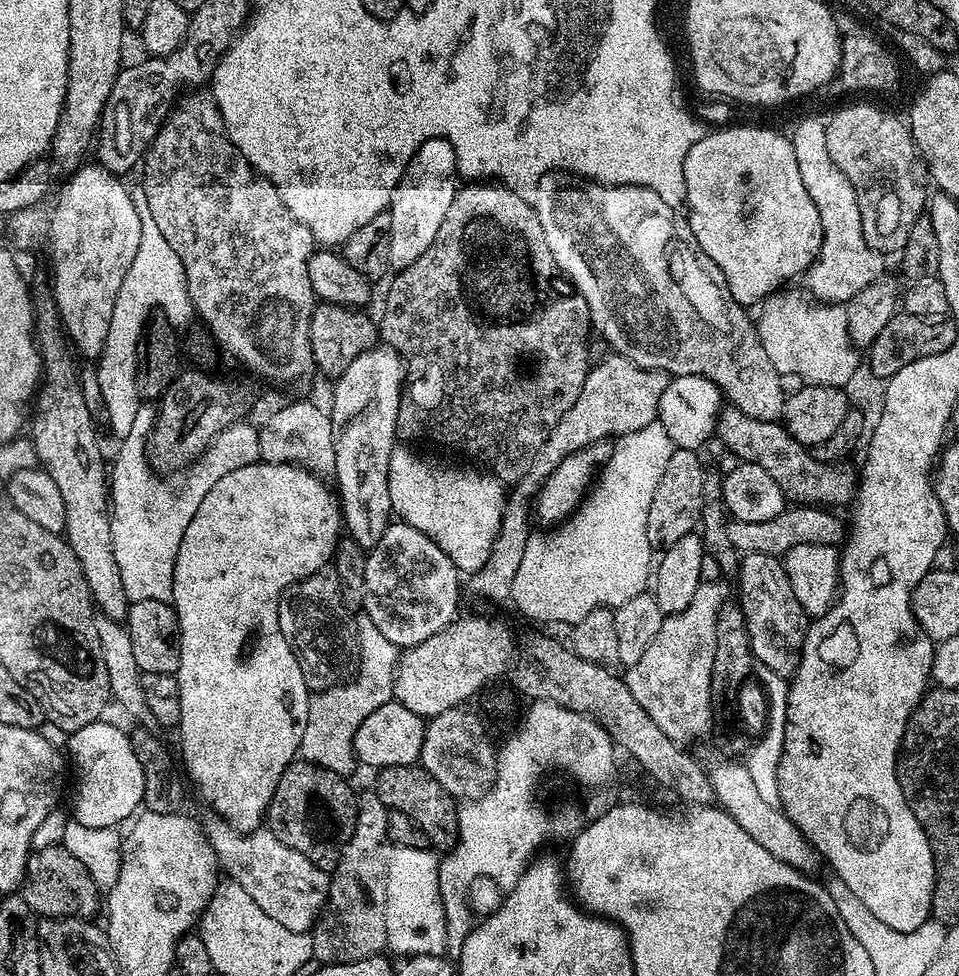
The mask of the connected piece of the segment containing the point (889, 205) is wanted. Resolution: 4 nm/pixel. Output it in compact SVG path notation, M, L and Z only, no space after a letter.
M852 104L827 117L826 147L830 150L830 158L834 158L834 166L838 166L838 170L846 174L846 182L854 186L858 210L862 210L862 234L866 242L870 242L875 252L899 253L906 246L906 238L910 238L910 226L918 222L926 208L926 192L924 196L923 186L916 181L918 153L912 142L912 129L901 117L899 120L884 108L875 108L872 104Z

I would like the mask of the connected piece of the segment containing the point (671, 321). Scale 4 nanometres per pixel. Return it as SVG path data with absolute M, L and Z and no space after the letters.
M548 172L540 179L534 193L534 207L538 218L542 222L542 230L546 234L546 246L550 246L550 254L554 254L554 262L561 272L572 281L576 291L586 298L586 306L590 310L592 327L609 344L613 353L624 356L630 362L634 362L643 368L658 370L674 376L701 376L710 378L718 386L721 397L731 407L742 410L742 414L750 414L750 418L759 420L774 420L777 422L784 419L784 402L786 391L780 381L781 370L776 361L764 348L761 333L752 325L752 320L747 316L745 305L734 302L727 286L721 287L713 269L706 263L705 257L696 246L696 239L688 225L688 217L683 211L666 206L654 190L642 186L630 186L629 184L598 184L594 180L585 180L575 172Z

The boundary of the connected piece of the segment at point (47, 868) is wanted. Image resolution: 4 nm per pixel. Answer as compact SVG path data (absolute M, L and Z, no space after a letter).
M63 846L42 849L38 854L33 855L26 873L26 880L27 884L22 895L37 917L49 920L65 918L88 920L95 917L92 915L99 908L101 911L101 889L86 870L86 866L82 866L82 862L78 862L78 858L74 858L74 854L70 854Z

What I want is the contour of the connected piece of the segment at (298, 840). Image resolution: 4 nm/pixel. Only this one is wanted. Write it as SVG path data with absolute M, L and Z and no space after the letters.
M300 758L284 771L268 807L266 828L278 838L278 842L286 842L290 850L306 854L314 866L332 870L355 830L358 796L332 769L335 767L315 763Z

